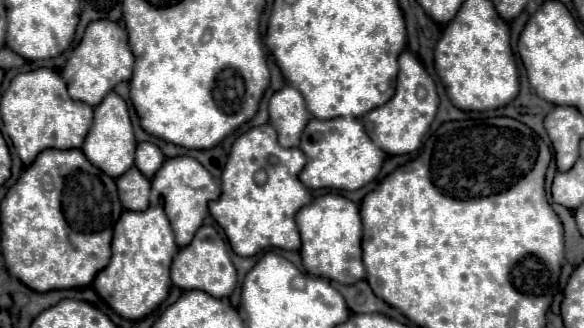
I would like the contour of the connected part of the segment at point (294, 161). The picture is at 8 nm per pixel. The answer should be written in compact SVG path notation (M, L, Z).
M270 123L254 127L234 141L220 178L220 199L208 207L236 255L252 257L264 249L300 249L294 217L298 209L312 201L310 191L298 179L300 169L304 169L304 153L300 149L284 149Z

